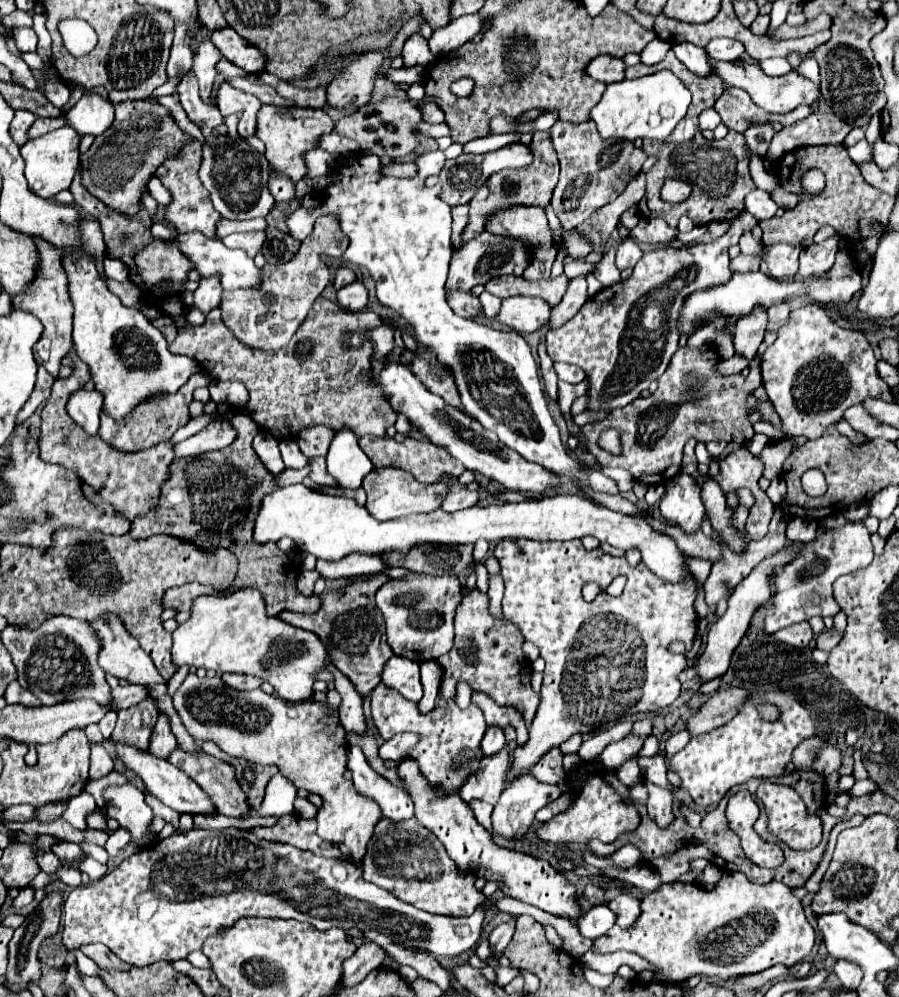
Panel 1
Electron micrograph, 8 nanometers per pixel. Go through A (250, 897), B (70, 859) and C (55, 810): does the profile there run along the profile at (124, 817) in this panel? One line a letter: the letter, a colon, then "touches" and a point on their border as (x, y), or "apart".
A: touches (154, 848)
B: apart
C: apart

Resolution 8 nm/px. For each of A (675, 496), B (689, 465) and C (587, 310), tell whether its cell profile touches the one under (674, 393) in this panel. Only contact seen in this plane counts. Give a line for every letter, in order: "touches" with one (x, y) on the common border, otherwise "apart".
A: touches (672, 476)
B: touches (682, 451)
C: touches (667, 365)

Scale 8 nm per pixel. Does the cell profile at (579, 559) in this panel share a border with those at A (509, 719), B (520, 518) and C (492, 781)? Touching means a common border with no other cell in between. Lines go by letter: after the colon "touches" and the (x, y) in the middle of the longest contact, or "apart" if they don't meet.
A: touches (526, 740)
B: touches (668, 580)
C: touches (509, 765)

